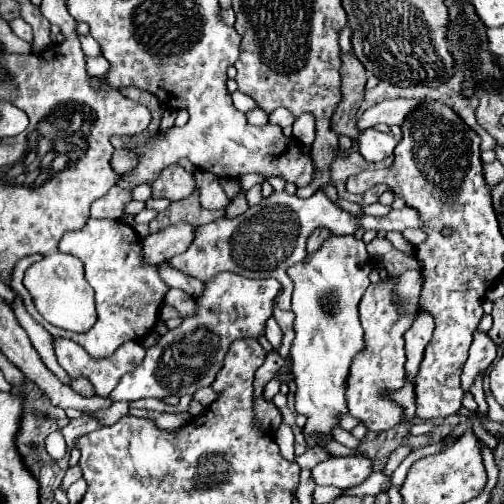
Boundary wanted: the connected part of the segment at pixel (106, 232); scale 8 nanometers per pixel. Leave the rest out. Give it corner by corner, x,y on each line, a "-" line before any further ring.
89,220
81,230
77,232
67,232
63,234
59,242
59,250
65,254
77,256
83,266
85,266
85,278
95,290
95,304
97,304
97,322
89,332
69,332
69,330
59,330
57,326
51,326
49,322
42,320
39,312
35,312
33,299
26,288
23,288
23,272
39,262
39,254
31,254
29,258
23,258
15,264
15,270
11,274
11,290
19,294
23,300
27,312
31,312
33,320
39,322
51,336
63,336
79,342
91,356
103,358
115,352
123,342
129,340
141,340
147,336
155,320
159,318
159,310
163,306
165,294
169,292
169,286
163,282
159,276
159,266
157,264
147,264
143,260
143,248
141,248
141,238
137,232
125,224
123,220

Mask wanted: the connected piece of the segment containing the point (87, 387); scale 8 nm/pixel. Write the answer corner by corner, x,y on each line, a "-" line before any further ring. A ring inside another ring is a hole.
75,378
71,382
71,388
77,392
77,394
83,394
83,396
93,396
95,394
95,388
93,384
87,380
87,378

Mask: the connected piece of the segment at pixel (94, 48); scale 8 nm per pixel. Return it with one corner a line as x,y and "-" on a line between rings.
90,34
79,36
82,50
86,56
96,57
101,55
101,49

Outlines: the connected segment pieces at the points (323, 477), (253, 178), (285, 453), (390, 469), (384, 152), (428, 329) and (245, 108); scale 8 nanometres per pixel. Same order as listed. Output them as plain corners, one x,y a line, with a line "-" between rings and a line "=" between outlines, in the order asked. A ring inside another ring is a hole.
331,456
329,460
317,464
313,468
315,484
327,484
335,488
353,488
369,478
373,472
373,462
365,456
=
253,172
253,174
243,174
243,176
237,178
237,182
241,184
243,190
249,190
249,188
253,188
255,184
261,184
263,180
265,180
265,176
263,176
263,174
257,174
257,172
=
282,423
275,435
275,442
278,444
280,453
286,460
290,462
295,461
294,452
294,434
292,428
285,423
=
401,446
401,448
397,448
397,450
389,456
389,462
387,462
387,466
385,466
383,472
385,472
385,474
393,474
395,468
397,468
405,458
407,458
407,454
409,454
411,450
413,450
411,446
=
373,128
363,130
359,136
359,154
369,162
379,162
391,156
395,146
397,146
397,140
393,138
393,134
383,134
=
419,316
415,318
413,326
405,332
405,352
407,352
407,380
415,384
415,376
419,372
419,364
423,360
425,346
429,344
433,336
433,318
431,316
=
233,92
231,94
233,96
233,104
235,104
235,108
237,110
241,110
241,112
251,112
251,110
255,110
257,108
257,104
255,104
255,100
251,98
251,96
247,96
247,94
243,94
243,92

